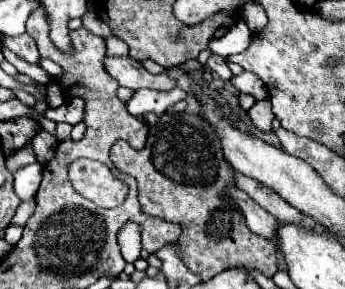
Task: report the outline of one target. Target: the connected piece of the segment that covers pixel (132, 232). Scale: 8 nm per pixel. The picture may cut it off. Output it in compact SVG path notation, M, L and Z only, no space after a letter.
M126 222L118 232L118 244L126 262L136 262L142 250L141 228L136 222Z

